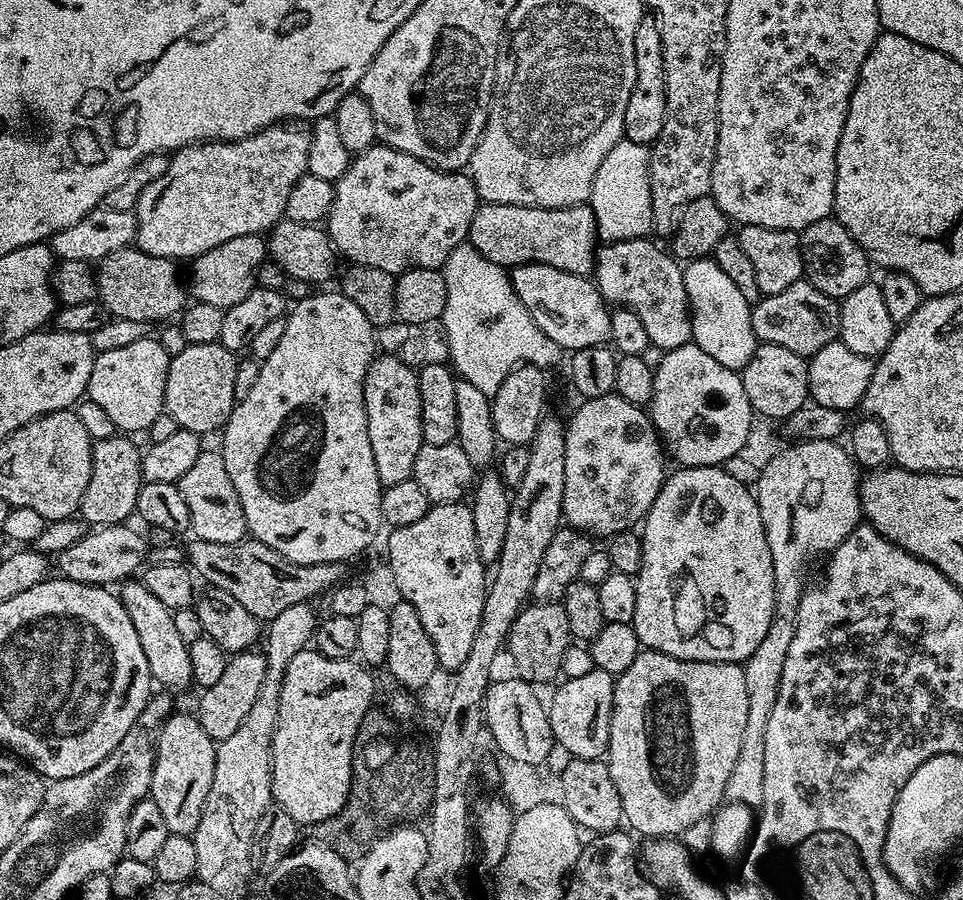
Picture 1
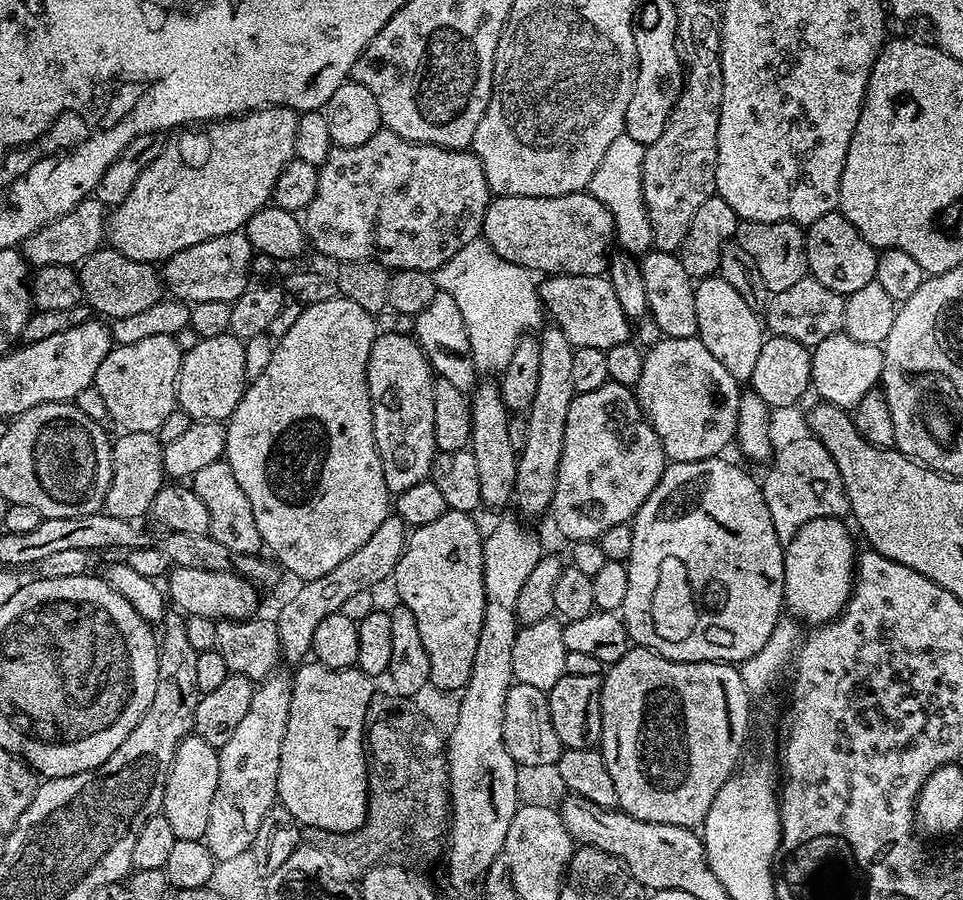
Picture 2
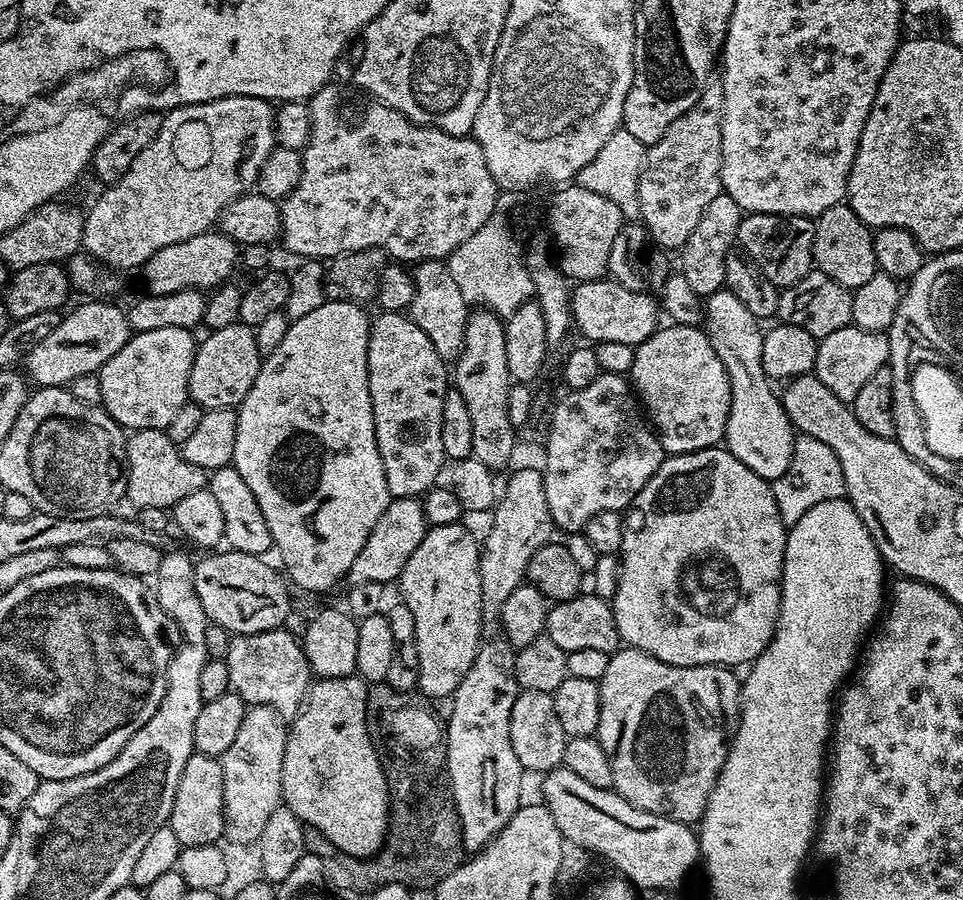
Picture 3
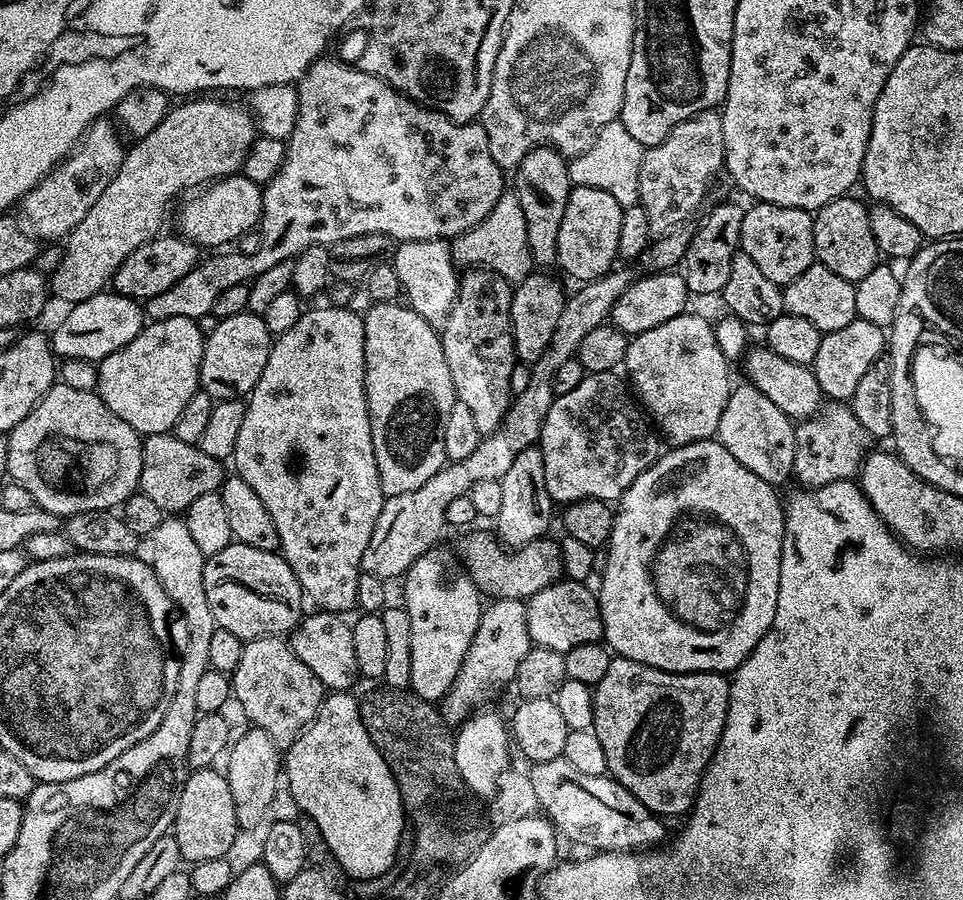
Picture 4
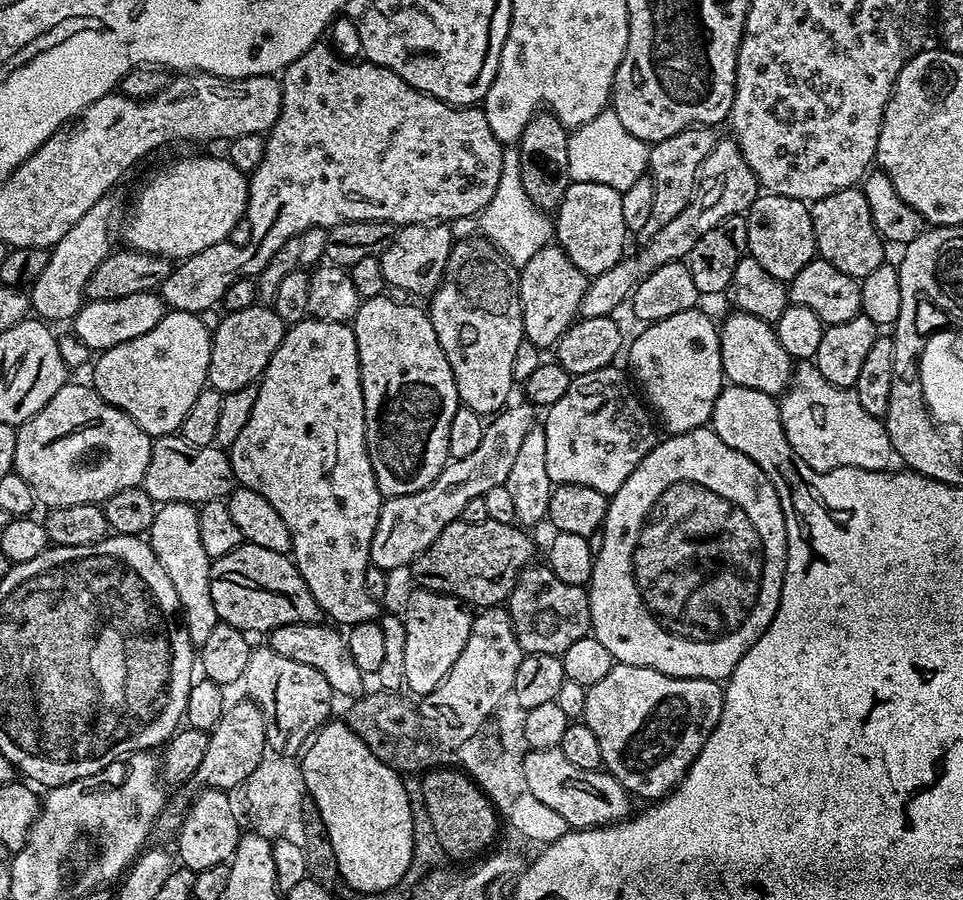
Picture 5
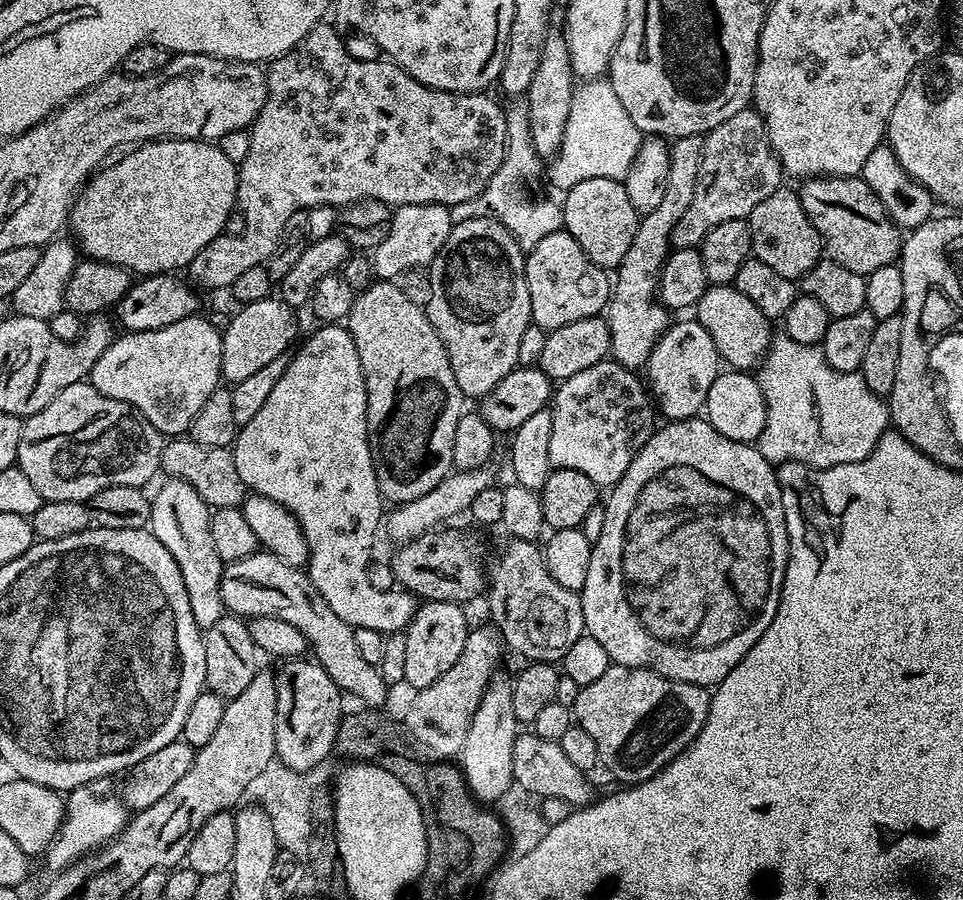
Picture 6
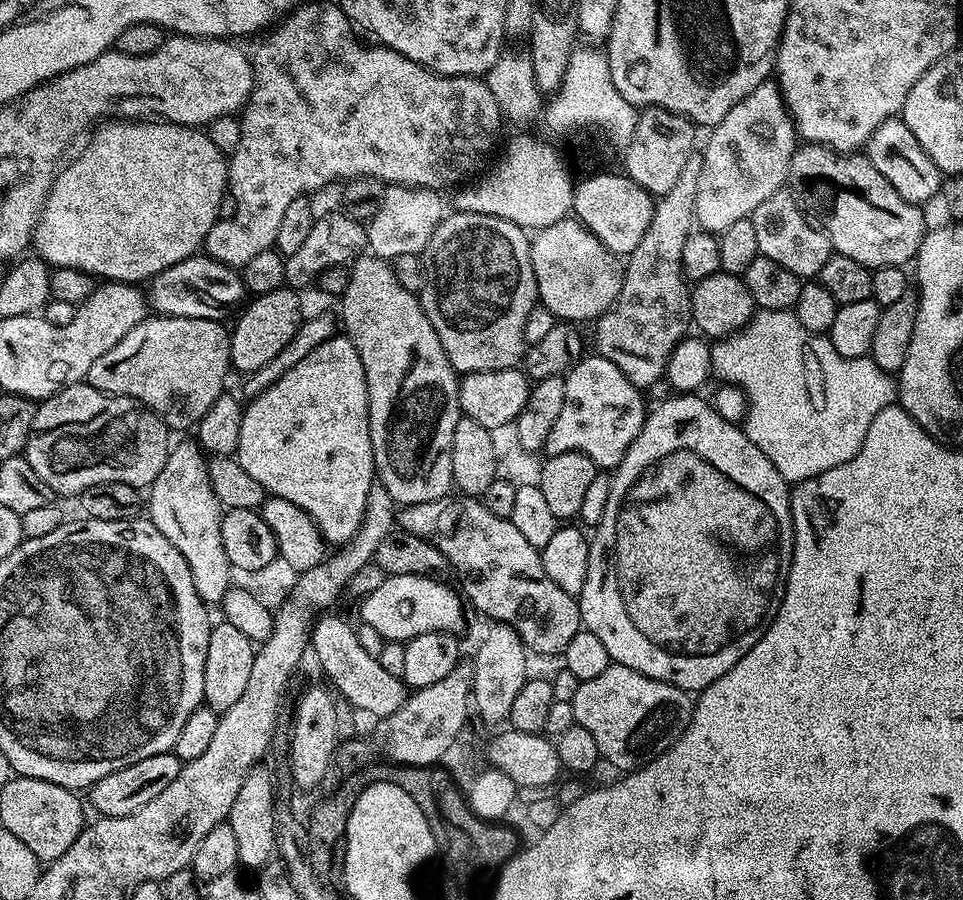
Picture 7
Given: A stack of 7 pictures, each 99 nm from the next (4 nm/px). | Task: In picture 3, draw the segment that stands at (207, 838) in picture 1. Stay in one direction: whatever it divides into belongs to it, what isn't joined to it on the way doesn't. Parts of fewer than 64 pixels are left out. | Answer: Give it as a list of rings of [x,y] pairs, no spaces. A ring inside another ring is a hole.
[[[398,496],[389,499],[382,518],[374,526],[362,552],[358,554],[351,570],[348,571],[347,581],[351,585],[362,582],[386,584],[399,581],[406,562],[410,562],[410,554],[414,554],[414,550],[418,550],[418,542],[422,542],[422,538],[428,533],[429,527],[428,520],[424,517],[423,503],[417,497]],[[252,706],[247,709],[242,718],[242,727],[234,737],[230,750],[219,757],[222,766],[222,796],[224,798],[224,834],[227,843],[254,843],[259,841],[263,828],[274,814],[274,810],[281,807],[284,791],[282,790],[282,758],[286,754],[288,728],[285,721],[272,708],[266,706]]]

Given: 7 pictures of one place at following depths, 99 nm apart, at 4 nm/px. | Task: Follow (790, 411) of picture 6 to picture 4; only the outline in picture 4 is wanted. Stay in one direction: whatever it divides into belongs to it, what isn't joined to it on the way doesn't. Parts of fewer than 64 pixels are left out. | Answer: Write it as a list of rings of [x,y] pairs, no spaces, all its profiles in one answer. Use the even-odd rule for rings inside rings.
[[[828,402],[815,416],[799,421],[795,425],[796,449],[794,460],[820,460],[832,468],[832,482],[853,479],[859,473],[865,456],[870,451],[870,437],[858,418],[854,418],[851,407],[844,402]]]

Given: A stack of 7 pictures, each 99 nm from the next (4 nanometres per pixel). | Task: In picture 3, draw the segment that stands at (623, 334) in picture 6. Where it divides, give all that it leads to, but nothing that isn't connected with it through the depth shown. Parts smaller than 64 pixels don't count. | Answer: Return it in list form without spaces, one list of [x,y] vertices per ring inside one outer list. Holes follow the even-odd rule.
[[[709,82],[706,90],[702,90],[702,98],[682,114],[682,118],[674,118],[670,126],[658,138],[658,142],[647,145],[644,150],[642,170],[638,174],[638,206],[639,219],[647,230],[651,243],[660,248],[683,248],[686,238],[698,226],[702,213],[712,199],[718,198],[722,190],[722,118],[724,117],[724,86],[720,82]]]

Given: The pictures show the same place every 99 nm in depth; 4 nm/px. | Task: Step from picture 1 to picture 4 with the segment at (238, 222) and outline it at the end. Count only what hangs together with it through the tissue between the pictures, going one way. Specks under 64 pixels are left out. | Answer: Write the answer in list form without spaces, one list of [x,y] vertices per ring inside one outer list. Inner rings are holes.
[[[188,98],[180,102],[177,108],[176,105],[169,107],[166,118],[162,118],[162,122],[158,122],[158,126],[154,126],[154,130],[150,130],[150,134],[146,134],[142,139],[135,141],[135,143],[125,151],[122,166],[118,170],[116,177],[110,182],[110,186],[106,186],[106,190],[102,190],[102,194],[98,194],[98,202],[94,202],[94,206],[90,206],[90,210],[86,210],[86,218],[82,218],[82,222],[78,222],[78,226],[74,226],[74,230],[69,232],[66,237],[61,261],[57,268],[50,274],[50,292],[55,299],[57,296],[58,299],[65,300],[65,305],[71,306],[78,302],[86,302],[86,298],[94,298],[94,294],[105,291],[105,289],[111,285],[112,275],[116,273],[118,266],[122,266],[122,262],[126,262],[126,258],[130,258],[130,254],[134,254],[134,250],[138,250],[138,246],[150,242],[153,238],[161,235],[161,233],[165,231],[164,223],[166,223],[167,220],[169,223],[170,220],[170,212],[168,216],[168,204],[174,203],[173,205],[175,205],[189,190],[196,190],[201,186],[207,186],[211,184],[212,181],[226,176],[235,176],[243,169],[246,154],[250,150],[252,143],[256,141],[258,135],[256,121],[252,119],[252,113],[247,107],[239,108],[238,105],[231,104],[228,100],[208,99],[212,98]]]

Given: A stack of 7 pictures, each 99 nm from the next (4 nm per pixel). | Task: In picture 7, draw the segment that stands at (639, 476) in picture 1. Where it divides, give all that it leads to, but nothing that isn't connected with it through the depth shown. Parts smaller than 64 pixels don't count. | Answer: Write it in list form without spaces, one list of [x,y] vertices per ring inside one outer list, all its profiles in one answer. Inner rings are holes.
[[[591,355],[577,359],[564,376],[566,398],[542,452],[545,457],[581,452],[596,463],[597,469],[614,470],[622,462],[630,442],[634,442],[642,430],[646,415],[645,393],[636,388],[618,366],[614,366],[610,358]]]

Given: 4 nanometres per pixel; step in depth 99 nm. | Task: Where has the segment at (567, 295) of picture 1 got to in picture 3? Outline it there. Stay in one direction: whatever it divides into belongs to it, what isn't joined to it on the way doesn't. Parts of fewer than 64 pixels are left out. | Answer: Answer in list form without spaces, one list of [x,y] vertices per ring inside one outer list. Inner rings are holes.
[[[611,278],[599,280],[581,280],[572,288],[572,323],[575,331],[585,336],[585,341],[605,344],[606,342],[622,342],[637,345],[646,342],[646,338],[653,336],[662,320],[662,308],[651,291],[635,292],[626,290],[626,286],[618,286]]]

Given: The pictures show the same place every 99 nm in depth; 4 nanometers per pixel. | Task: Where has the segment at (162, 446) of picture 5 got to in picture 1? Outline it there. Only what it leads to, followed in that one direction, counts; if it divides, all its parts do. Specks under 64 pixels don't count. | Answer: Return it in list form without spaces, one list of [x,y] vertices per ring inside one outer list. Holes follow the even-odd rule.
[[[117,434],[97,440],[92,445],[92,470],[86,494],[82,494],[78,512],[89,526],[107,526],[123,524],[136,511],[142,477],[140,475],[141,449],[136,449],[135,439],[124,434]]]

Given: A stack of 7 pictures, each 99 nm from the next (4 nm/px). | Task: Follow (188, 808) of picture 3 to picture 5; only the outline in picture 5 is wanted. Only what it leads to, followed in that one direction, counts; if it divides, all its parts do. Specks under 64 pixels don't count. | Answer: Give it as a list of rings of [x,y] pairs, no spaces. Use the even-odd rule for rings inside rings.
[[[210,788],[199,794],[201,796],[193,802],[192,809],[176,836],[176,848],[174,847],[179,863],[194,873],[210,870],[210,866],[228,864],[242,835],[240,820],[232,809],[232,800],[228,797],[231,795],[227,791]]]

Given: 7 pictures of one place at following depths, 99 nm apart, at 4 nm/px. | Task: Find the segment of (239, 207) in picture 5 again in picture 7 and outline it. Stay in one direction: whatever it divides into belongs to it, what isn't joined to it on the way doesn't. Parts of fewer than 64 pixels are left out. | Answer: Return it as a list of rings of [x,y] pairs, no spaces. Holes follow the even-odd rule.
[[[116,118],[111,122],[101,123],[87,137],[87,140],[88,145],[81,150],[80,157],[65,172],[63,169],[57,175],[52,182],[52,188],[48,191],[48,197],[44,199],[40,217],[36,219],[36,228],[32,232],[31,247],[35,255],[52,268],[73,268],[108,282],[139,285],[140,280],[151,281],[152,277],[162,270],[197,255],[203,249],[206,234],[210,234],[210,230],[219,220],[218,204],[228,186],[228,161],[225,153],[220,152],[218,146],[214,146],[214,142],[210,142],[207,131],[200,128],[187,128],[184,124],[161,122],[155,118],[141,118],[135,122]]]

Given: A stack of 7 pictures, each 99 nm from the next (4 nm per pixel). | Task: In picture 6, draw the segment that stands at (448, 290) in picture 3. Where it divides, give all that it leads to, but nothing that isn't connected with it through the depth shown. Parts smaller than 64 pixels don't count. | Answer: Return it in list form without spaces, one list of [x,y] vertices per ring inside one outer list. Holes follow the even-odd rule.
[[[401,204],[392,213],[386,238],[371,253],[373,273],[379,279],[395,281],[403,272],[415,268],[427,269],[428,265],[442,250],[454,223],[453,209],[446,204]]]

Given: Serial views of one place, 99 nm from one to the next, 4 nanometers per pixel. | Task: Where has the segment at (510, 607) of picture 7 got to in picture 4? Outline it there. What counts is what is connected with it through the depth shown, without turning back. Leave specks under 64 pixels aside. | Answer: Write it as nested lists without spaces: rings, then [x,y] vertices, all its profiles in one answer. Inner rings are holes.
[[[561,579],[559,582],[546,586],[546,590],[538,590],[538,594],[534,594],[526,603],[526,626],[530,626],[530,638],[533,645],[537,648],[549,648],[555,652],[569,652],[574,650],[574,646],[582,646],[583,644],[601,643],[604,634],[604,623],[602,622],[602,614],[600,613],[600,602],[595,591],[588,589],[587,583]]]

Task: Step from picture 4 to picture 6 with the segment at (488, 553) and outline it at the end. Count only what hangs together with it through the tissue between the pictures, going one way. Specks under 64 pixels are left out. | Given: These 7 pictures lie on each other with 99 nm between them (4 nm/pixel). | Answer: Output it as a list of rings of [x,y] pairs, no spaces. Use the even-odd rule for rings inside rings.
[[[444,526],[414,538],[410,542],[399,545],[396,553],[390,557],[397,585],[403,591],[419,598],[421,601],[433,600],[434,602],[454,602],[461,606],[467,605],[467,600],[472,600],[476,595],[483,593],[486,588],[486,556],[484,548],[476,536],[468,532],[459,532],[456,528]]]

